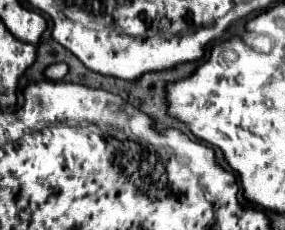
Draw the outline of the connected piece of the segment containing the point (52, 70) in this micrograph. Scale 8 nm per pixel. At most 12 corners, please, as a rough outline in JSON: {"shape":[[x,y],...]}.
{"shape":[[66,63],[48,65],[46,79],[58,81],[68,73]]}

